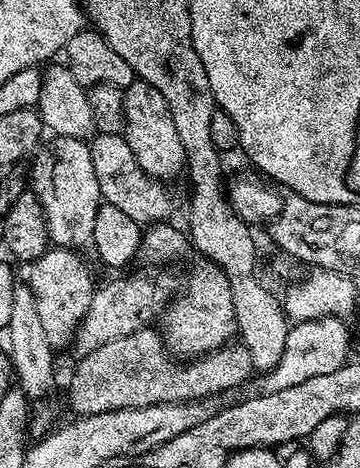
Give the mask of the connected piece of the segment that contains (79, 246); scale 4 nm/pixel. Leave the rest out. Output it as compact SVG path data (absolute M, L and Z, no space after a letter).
M54 135L46 139L32 157L33 184L31 191L39 198L43 206L43 214L47 218L47 234L56 247L69 248L73 252L88 253L93 247L95 238L95 214L99 214L99 206L103 203L99 182L95 179L95 165L91 162L91 150L88 143L79 138Z

